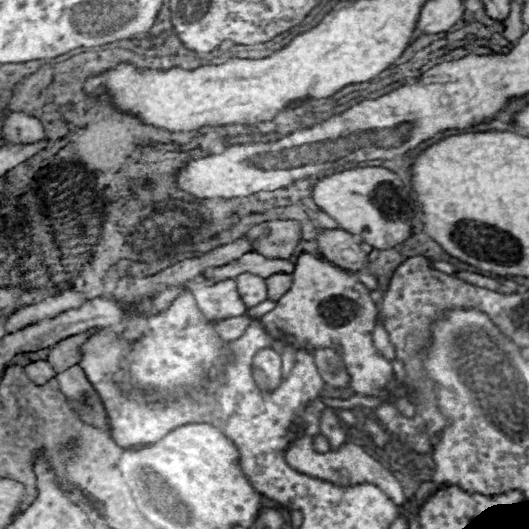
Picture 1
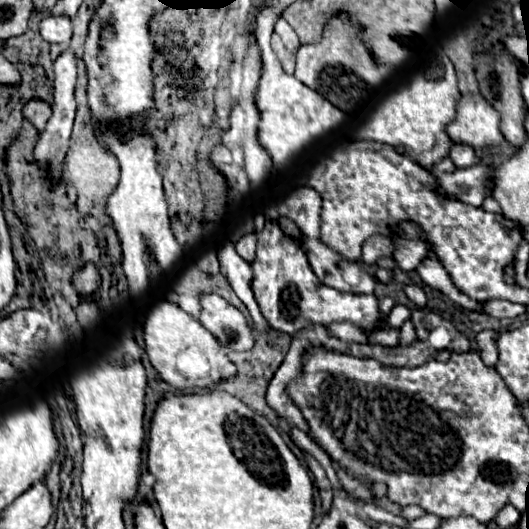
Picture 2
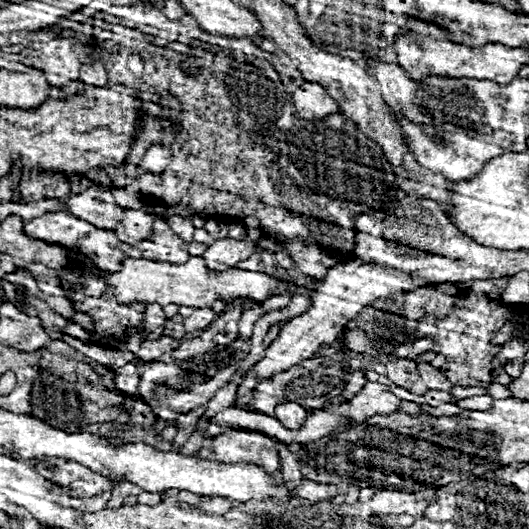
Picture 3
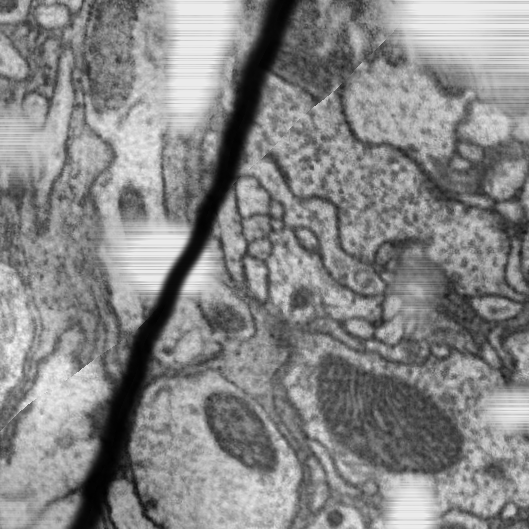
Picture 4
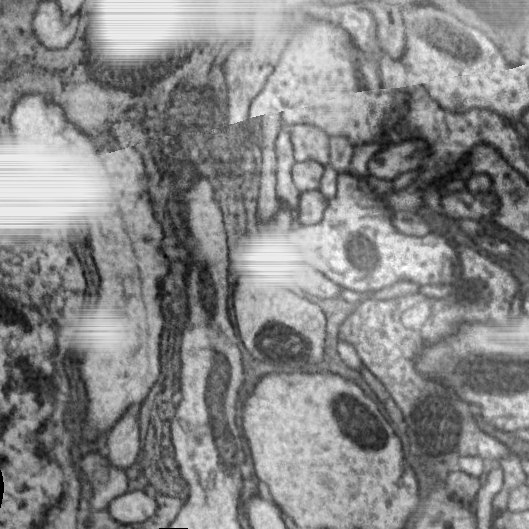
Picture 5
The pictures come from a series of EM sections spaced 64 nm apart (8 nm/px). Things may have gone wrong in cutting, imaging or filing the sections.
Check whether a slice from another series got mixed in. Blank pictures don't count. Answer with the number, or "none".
3

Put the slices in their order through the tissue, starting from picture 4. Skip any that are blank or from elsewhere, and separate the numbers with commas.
4, 2, 1, 5

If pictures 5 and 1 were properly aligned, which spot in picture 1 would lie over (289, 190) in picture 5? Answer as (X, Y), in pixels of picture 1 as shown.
(254, 265)

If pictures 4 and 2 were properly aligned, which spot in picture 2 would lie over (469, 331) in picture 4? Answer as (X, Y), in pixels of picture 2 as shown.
(469, 334)

